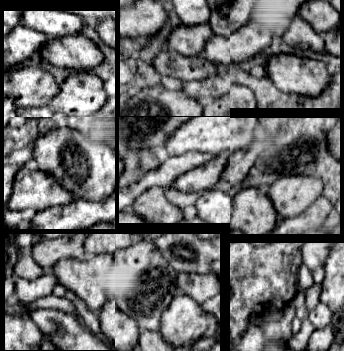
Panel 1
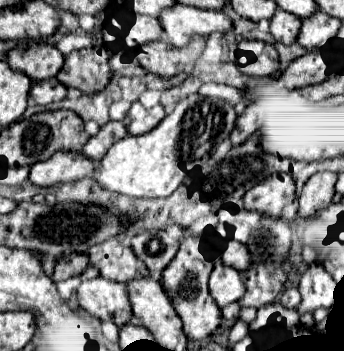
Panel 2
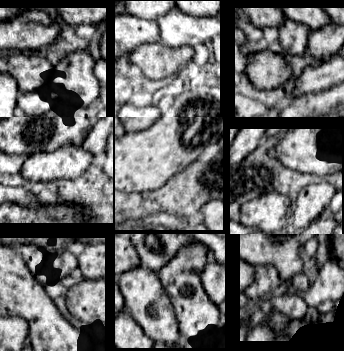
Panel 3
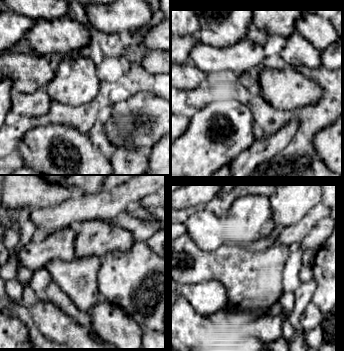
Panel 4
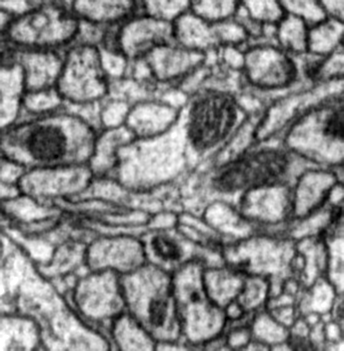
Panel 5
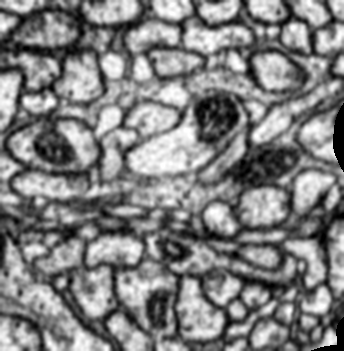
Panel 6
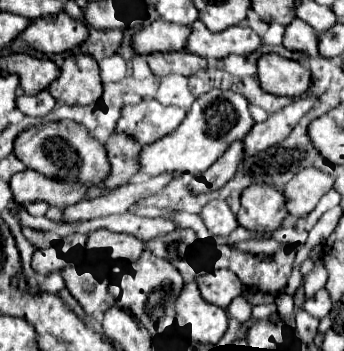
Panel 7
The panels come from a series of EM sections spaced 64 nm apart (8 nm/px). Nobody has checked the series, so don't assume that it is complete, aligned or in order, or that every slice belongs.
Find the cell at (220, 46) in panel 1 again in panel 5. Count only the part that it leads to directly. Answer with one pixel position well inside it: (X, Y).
(191, 31)

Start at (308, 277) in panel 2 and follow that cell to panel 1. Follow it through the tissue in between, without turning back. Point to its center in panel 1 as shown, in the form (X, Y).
(321, 317)

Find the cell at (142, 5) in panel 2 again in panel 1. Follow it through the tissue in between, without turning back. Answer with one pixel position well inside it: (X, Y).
(194, 9)

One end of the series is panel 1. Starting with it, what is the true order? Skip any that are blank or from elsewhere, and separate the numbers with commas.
1, 4, 7, 6, 5, 3, 2

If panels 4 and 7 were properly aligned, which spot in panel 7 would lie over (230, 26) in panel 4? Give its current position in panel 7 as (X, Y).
(233, 16)

